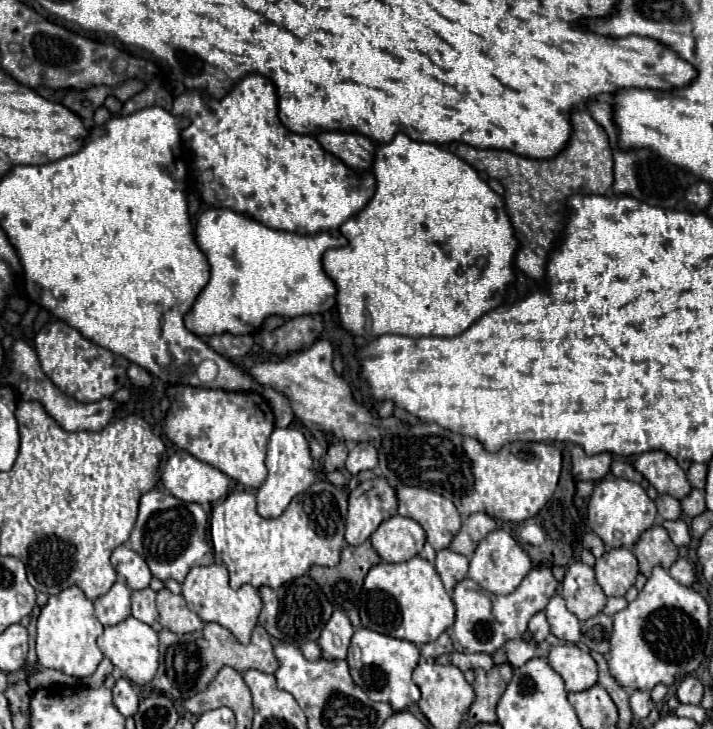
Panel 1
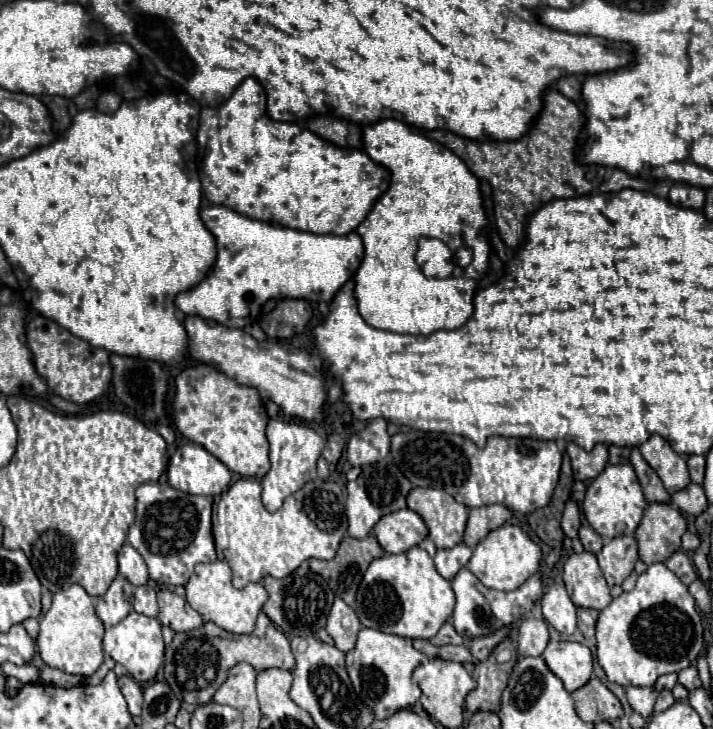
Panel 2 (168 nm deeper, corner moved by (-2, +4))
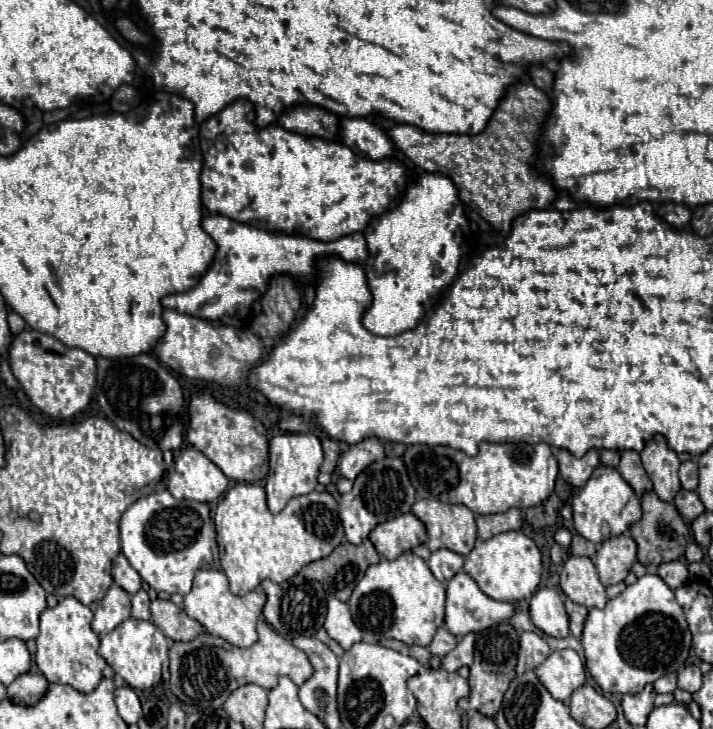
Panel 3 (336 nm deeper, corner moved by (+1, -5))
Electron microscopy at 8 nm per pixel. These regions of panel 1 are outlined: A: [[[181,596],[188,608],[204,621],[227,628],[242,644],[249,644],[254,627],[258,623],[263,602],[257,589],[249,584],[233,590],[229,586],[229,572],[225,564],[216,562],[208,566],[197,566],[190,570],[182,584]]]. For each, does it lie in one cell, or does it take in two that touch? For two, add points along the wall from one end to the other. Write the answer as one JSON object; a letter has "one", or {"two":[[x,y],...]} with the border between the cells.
{"A":"one"}

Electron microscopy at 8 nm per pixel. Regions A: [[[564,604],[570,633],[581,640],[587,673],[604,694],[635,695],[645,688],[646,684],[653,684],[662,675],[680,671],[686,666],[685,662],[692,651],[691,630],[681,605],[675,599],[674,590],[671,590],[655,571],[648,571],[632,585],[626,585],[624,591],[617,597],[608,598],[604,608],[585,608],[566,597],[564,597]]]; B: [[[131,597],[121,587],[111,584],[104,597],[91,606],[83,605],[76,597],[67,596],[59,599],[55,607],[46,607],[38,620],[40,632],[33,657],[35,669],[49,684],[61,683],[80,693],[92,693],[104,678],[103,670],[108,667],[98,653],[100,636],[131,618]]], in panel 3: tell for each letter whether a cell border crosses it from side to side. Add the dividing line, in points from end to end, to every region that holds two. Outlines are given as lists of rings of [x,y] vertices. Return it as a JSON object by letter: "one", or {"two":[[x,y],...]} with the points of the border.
{"A":{"two":[[588,608],[581,627],[580,637]]},"B":{"two":[[91,606],[93,616],[90,626],[99,636]]}}

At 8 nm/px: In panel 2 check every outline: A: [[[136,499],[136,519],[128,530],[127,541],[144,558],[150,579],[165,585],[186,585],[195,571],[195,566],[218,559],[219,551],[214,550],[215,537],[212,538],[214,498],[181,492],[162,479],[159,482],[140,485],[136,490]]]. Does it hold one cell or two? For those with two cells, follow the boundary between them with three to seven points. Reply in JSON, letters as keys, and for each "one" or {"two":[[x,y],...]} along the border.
{"A":"one"}

